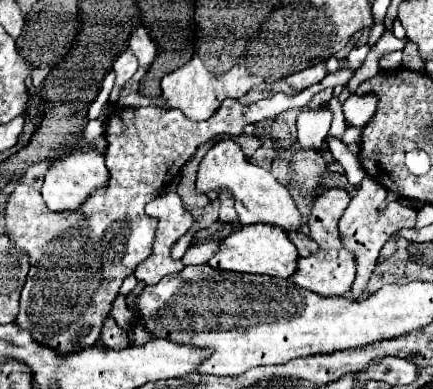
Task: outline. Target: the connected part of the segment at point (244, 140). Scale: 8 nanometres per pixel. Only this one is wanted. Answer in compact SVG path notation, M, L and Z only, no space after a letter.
M239 134L239 138L235 138L239 142L239 146L243 148L243 154L247 158L251 158L255 154L255 150L261 146L261 140L255 138L255 136L249 136L249 134Z

